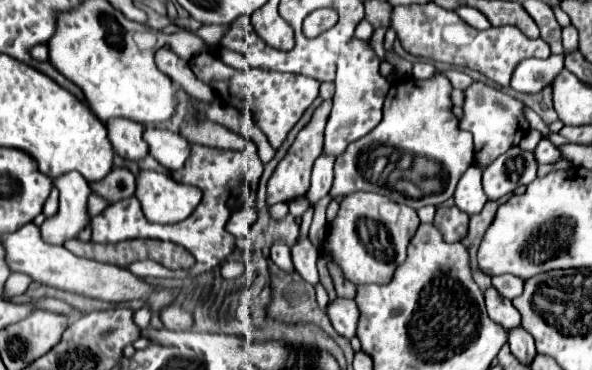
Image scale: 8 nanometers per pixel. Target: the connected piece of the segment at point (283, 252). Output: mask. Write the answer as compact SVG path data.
M275 240L271 246L271 260L287 272L293 272L293 262L291 262L291 252L289 246L283 240Z

